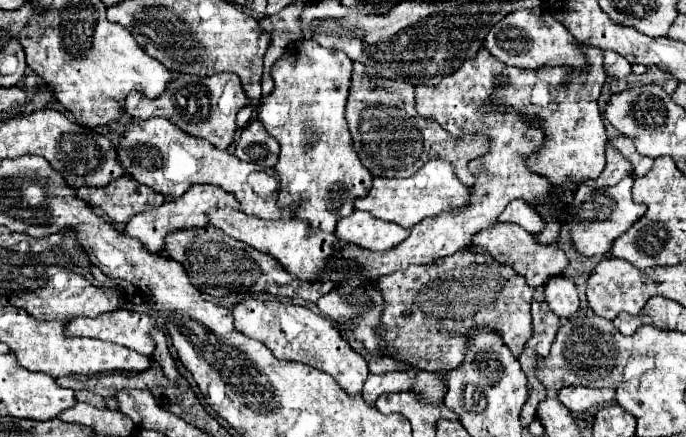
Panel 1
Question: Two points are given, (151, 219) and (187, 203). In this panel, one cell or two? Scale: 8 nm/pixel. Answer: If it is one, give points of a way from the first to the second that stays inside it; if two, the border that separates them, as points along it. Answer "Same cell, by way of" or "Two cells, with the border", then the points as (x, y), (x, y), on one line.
Same cell, by way of (169, 211)

